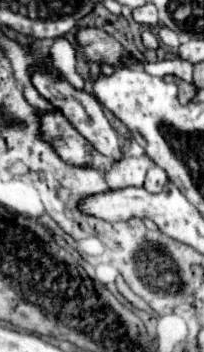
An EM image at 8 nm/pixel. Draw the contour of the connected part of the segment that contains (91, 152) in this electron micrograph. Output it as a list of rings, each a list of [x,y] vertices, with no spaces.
[[[60,111],[40,113],[42,133],[48,143],[54,145],[58,155],[70,165],[92,165],[102,171],[110,169],[110,161],[100,155],[64,117]]]

